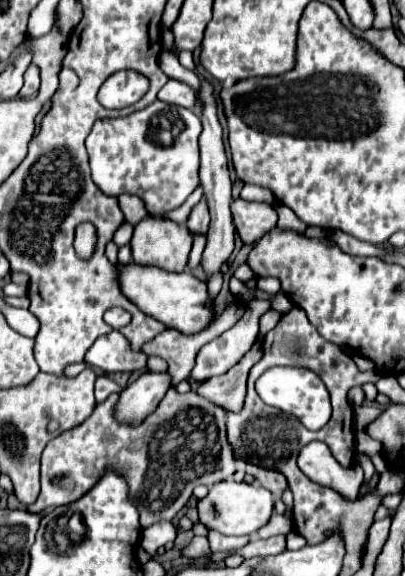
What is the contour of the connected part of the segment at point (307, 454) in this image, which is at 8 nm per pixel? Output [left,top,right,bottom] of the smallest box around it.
[298,441,364,499]

